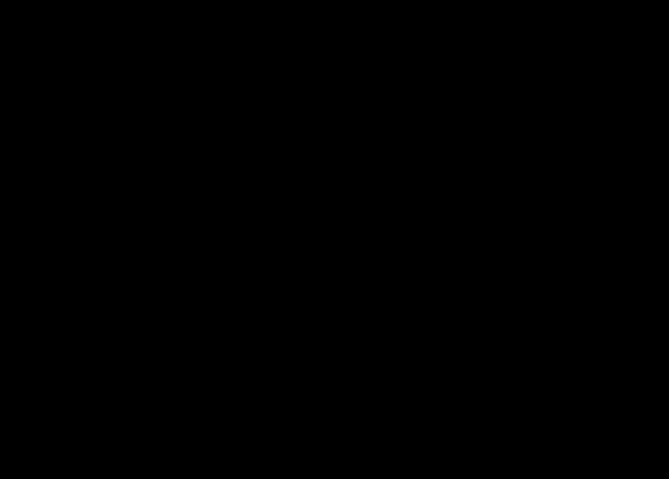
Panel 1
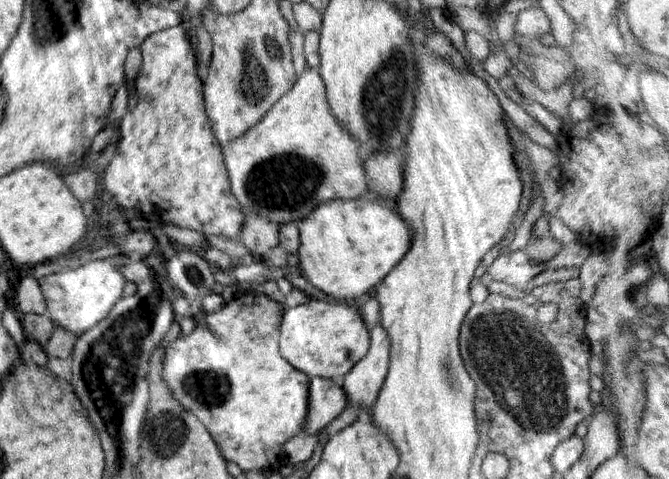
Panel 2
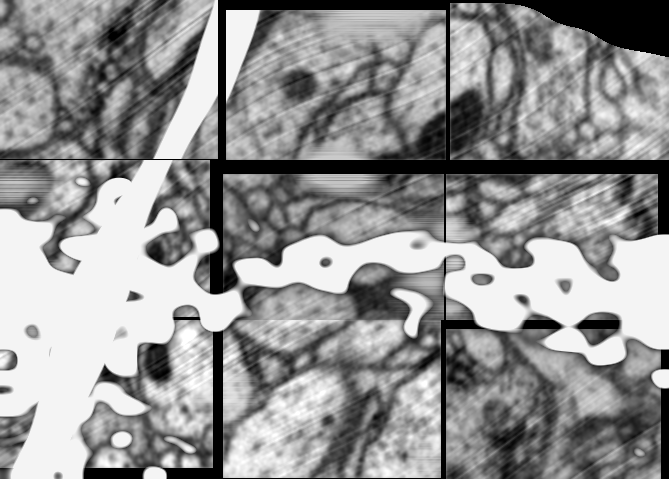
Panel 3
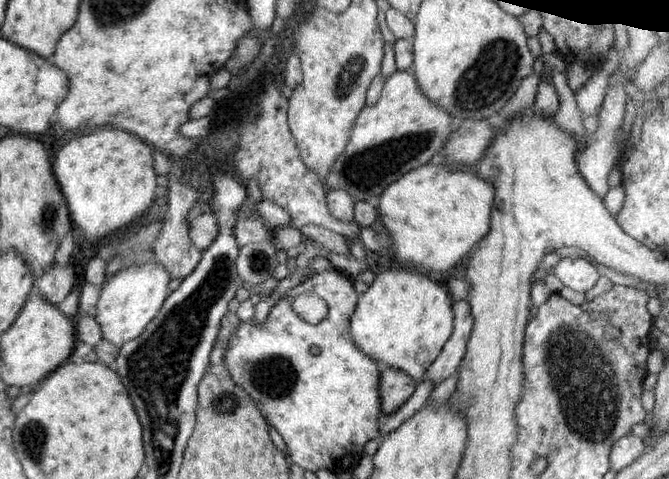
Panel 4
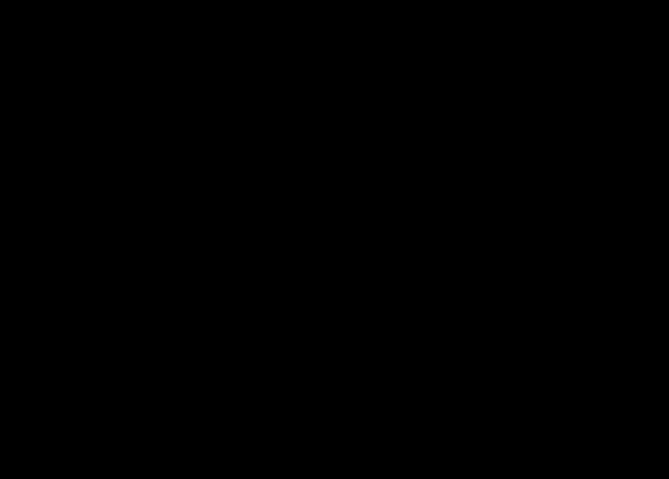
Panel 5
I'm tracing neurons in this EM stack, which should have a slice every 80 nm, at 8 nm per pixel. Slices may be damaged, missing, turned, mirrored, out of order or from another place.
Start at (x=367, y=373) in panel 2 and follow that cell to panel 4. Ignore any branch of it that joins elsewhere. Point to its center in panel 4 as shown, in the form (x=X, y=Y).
(x=449, y=362)

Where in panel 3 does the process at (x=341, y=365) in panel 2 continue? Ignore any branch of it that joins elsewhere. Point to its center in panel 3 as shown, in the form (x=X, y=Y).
(x=294, y=319)

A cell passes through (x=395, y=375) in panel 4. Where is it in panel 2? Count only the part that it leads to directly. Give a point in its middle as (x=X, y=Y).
(x=328, y=401)

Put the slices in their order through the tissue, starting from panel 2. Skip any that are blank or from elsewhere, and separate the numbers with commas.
2, 4, 3

